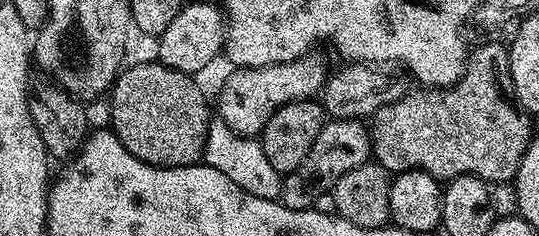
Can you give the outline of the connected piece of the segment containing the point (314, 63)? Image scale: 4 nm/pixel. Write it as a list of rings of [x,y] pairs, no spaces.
[[[314,57],[298,58],[295,62],[285,62],[280,66],[262,66],[256,70],[235,69],[234,75],[223,84],[218,94],[217,117],[237,134],[261,135],[268,120],[281,106],[313,99],[325,86],[328,70],[322,67],[320,59]]]

